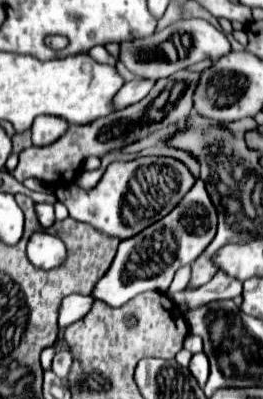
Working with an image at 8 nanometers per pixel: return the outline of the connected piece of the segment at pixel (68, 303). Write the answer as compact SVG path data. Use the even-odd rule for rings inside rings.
M69 295L63 299L63 305L61 305L61 311L59 311L59 327L67 327L71 325L73 321L85 317L85 313L91 309L95 299L89 297L83 297L83 295Z

